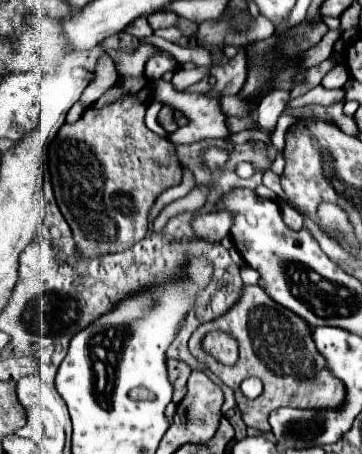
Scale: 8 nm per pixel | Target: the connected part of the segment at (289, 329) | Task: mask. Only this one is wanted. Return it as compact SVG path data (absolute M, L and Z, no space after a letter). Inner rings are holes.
M259 285L243 287L243 295L237 305L233 305L223 317L211 323L203 323L193 333L189 341L189 349L199 361L205 361L205 365L227 387L233 389L243 423L263 433L271 429L267 423L267 417L277 407L297 407L297 409L339 407L345 399L345 387L339 379L335 379L327 371L325 359L317 353L315 343L311 339L309 325L301 317L297 317L293 311L269 299L263 289L259 293ZM247 311L249 311L249 323L247 323ZM209 331L225 331L237 341L239 359L233 367L225 367L223 363L217 363L217 359L213 359L211 355L205 355L201 341L203 341L203 335L207 335ZM247 377L259 377L263 381L263 393L255 401L245 399L239 391L241 381Z

